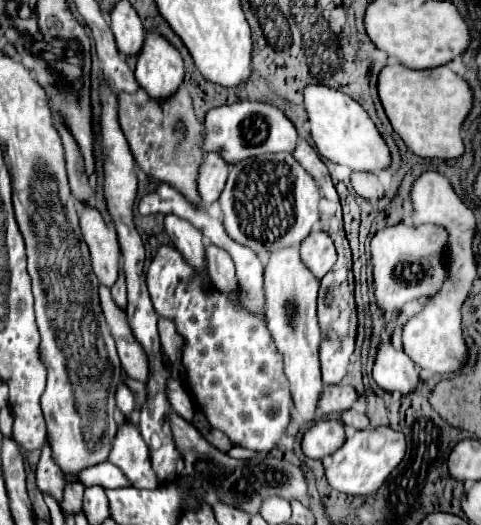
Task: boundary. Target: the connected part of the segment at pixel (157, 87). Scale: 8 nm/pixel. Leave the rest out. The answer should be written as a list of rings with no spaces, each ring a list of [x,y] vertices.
[[[147,33],[135,77],[153,99],[167,99],[183,83],[183,57],[163,35]]]

